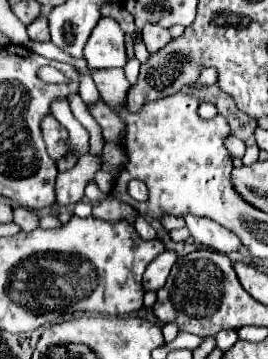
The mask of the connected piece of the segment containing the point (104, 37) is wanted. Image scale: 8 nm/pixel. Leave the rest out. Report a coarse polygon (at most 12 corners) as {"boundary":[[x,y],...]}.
{"boundary":[[102,16],[84,56],[88,70],[124,68],[120,24]]}

